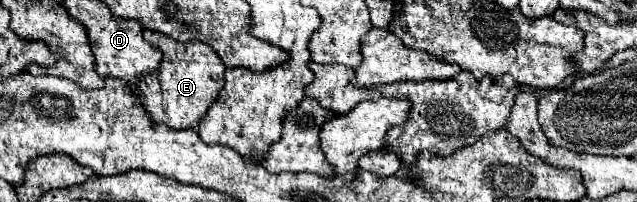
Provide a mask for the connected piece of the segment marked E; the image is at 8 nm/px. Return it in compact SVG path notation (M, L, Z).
M145 29L143 33L147 43L163 51L163 61L161 61L161 71L145 79L145 87L141 87L141 95L145 95L145 99L141 101L141 105L147 109L147 113L153 119L157 119L157 123L165 123L173 129L181 129L183 125L193 125L197 129L197 123L203 119L213 99L217 99L225 83L223 81L225 65L221 57L209 45L197 39L179 43L159 31Z

